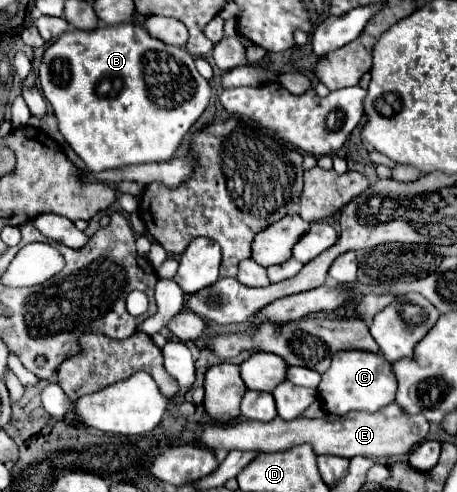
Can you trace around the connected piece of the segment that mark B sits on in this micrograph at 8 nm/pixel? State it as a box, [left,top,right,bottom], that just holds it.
[38,24,210,174]

